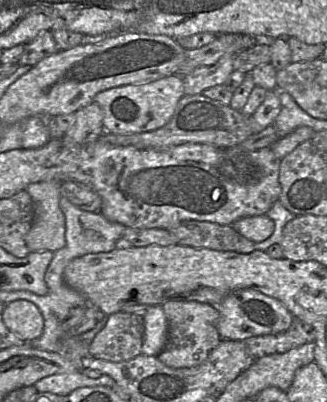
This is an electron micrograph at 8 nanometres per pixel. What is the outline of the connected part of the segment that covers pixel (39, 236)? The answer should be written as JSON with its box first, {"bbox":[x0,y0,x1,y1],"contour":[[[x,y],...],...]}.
{"bbox":[26,182,65,252],"contour":[[[35,182],[26,190],[33,201],[34,218],[26,235],[30,251],[56,252],[65,244],[65,216],[60,206],[62,182]]]}

